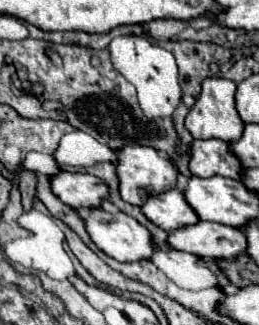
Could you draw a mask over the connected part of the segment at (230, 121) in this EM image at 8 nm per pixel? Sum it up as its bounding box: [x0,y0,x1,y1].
[185,78,243,142]

